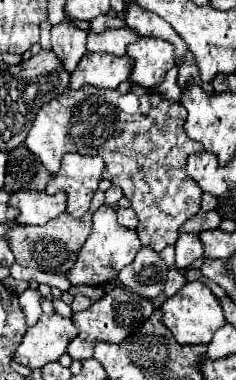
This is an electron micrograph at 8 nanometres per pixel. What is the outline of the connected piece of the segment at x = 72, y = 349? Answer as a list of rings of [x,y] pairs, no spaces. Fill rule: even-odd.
[[[115,288],[111,294],[105,294],[101,300],[93,302],[91,308],[73,314],[73,324],[77,326],[79,336],[69,344],[67,354],[73,360],[85,360],[85,358],[93,356],[93,348],[95,348],[97,342],[111,342],[111,344],[123,342],[135,326],[143,324],[153,314],[153,310],[155,308],[147,298],[135,296],[135,294],[131,294],[129,290],[123,290],[123,288]]]

